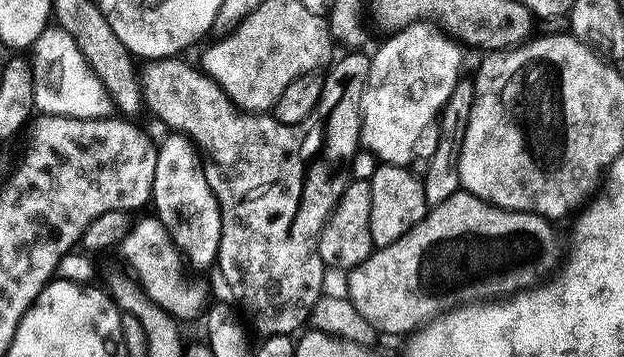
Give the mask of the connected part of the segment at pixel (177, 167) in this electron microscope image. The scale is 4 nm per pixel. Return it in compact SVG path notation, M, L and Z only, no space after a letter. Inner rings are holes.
M183 132L169 133L169 138L159 143L156 151L154 185L152 185L151 205L157 206L155 217L173 234L175 241L185 251L188 250L202 261L208 262L220 253L220 205L216 193L208 183L206 166L200 163L201 151L192 138Z

